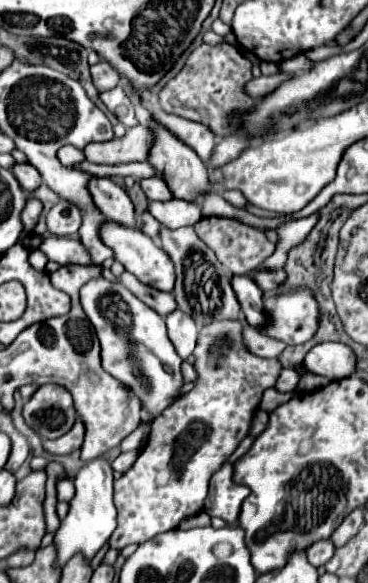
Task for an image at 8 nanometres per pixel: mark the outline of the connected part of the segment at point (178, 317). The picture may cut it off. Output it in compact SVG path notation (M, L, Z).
M174 310L164 320L168 326L168 338L172 340L178 356L186 360L194 352L194 346L196 346L196 336L198 336L196 322L192 322L192 318L188 318L188 314L180 310Z

